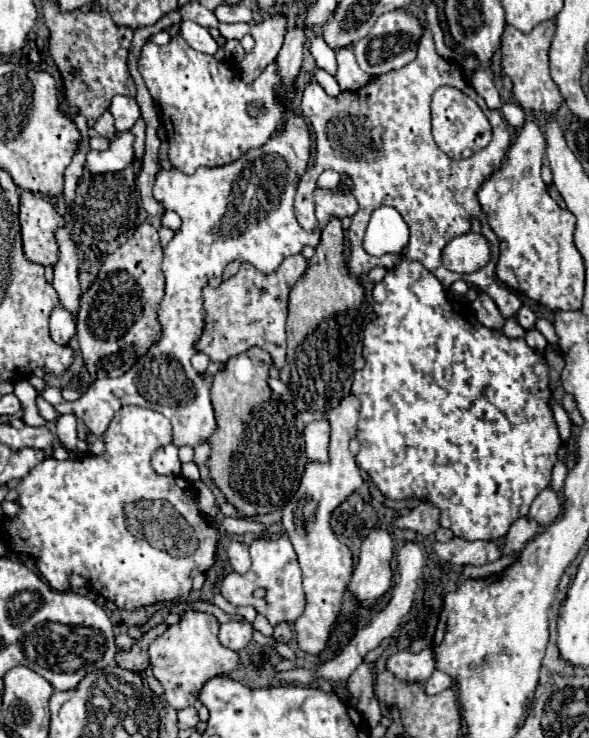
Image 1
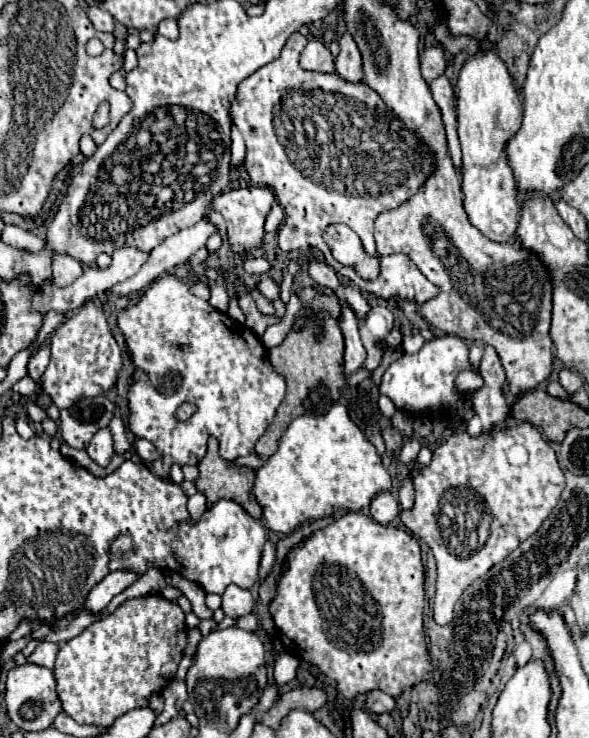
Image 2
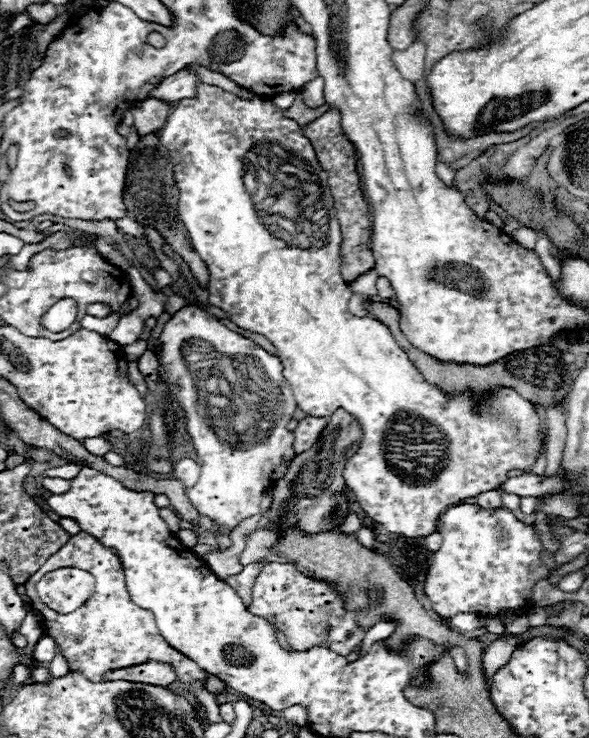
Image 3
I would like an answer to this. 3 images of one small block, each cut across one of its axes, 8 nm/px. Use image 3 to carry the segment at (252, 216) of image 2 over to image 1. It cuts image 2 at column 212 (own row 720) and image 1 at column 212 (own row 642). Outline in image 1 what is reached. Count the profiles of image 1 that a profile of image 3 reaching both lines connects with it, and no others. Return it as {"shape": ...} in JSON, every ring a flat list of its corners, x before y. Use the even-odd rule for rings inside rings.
{"shape":[[174,36,166,46,158,46,148,40,138,58,138,72,142,74,142,80,148,86,154,104,160,110,160,120,162,126,166,128,166,136,170,144,168,150,170,160,174,168,178,168,184,174,192,174,198,166,214,168,214,166,230,164,232,160,244,156,244,152,264,146,284,118,282,104,274,90,274,86,278,84,276,64,270,64,260,74,260,78,254,80,252,84,244,84,238,76,238,70,230,62,226,60,218,62,210,54,196,52,184,42,182,36]]}

